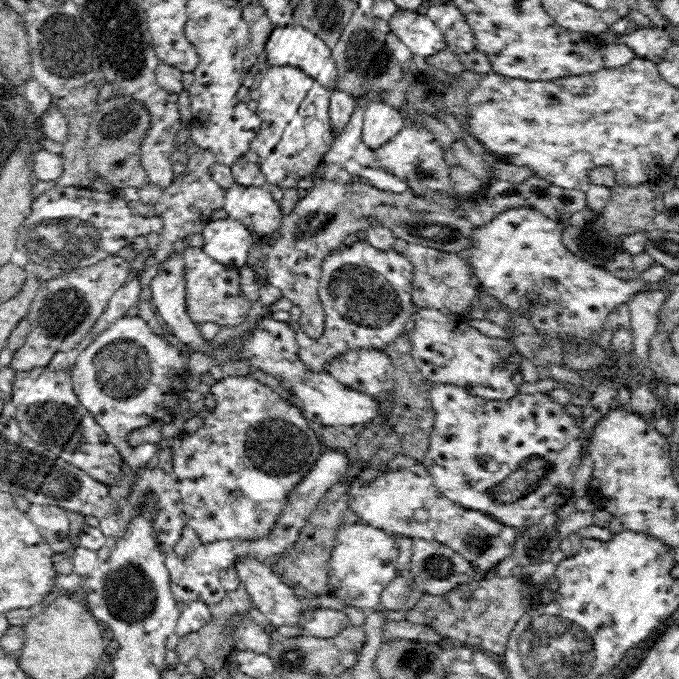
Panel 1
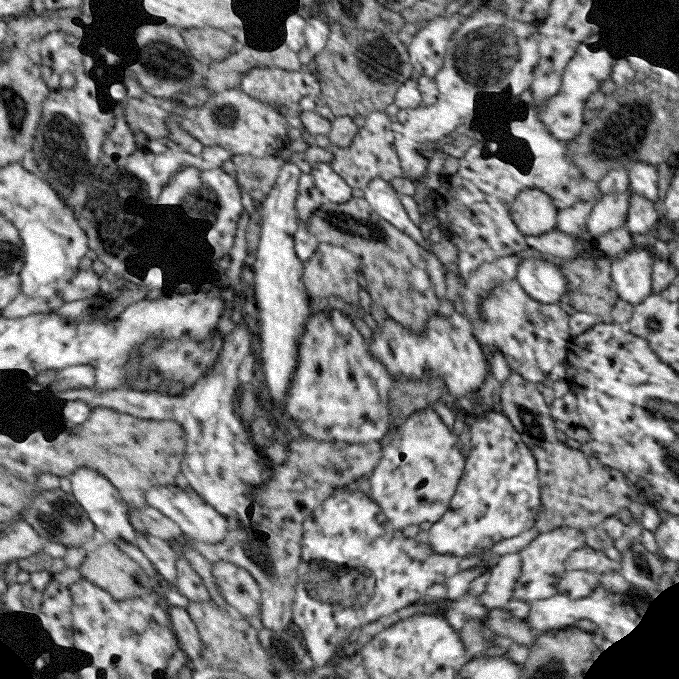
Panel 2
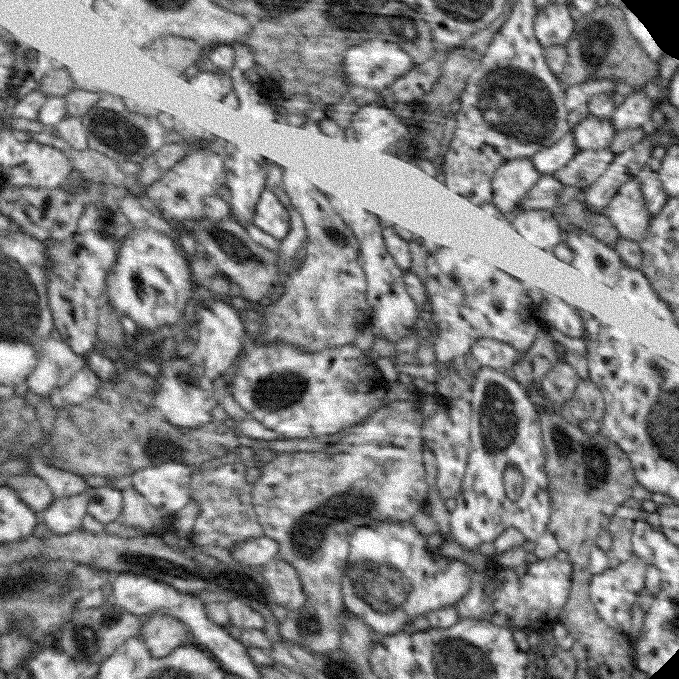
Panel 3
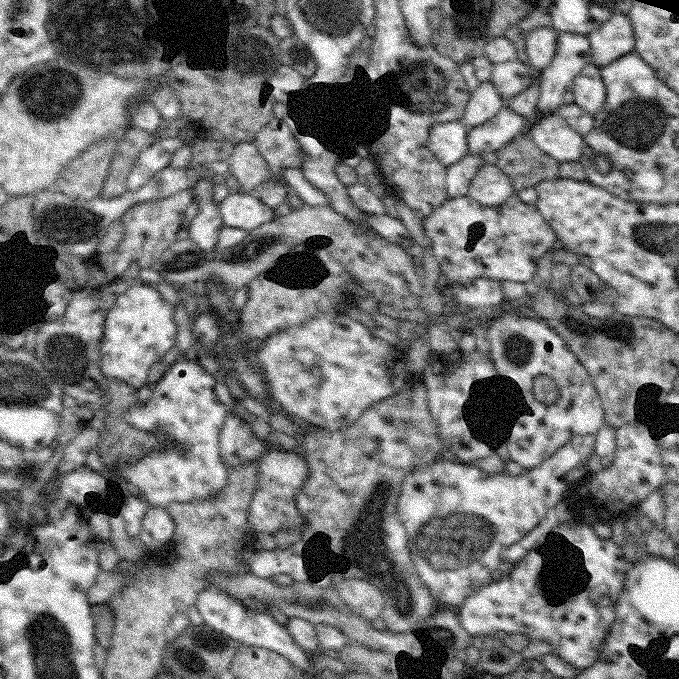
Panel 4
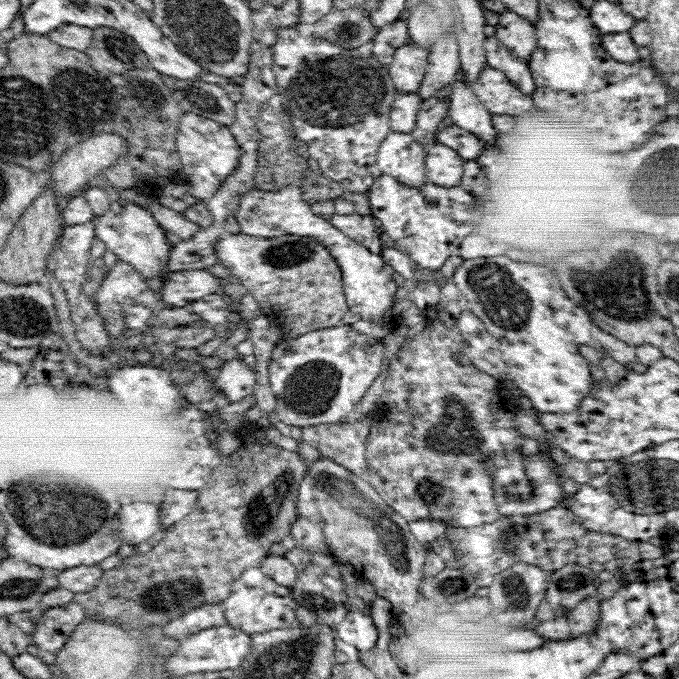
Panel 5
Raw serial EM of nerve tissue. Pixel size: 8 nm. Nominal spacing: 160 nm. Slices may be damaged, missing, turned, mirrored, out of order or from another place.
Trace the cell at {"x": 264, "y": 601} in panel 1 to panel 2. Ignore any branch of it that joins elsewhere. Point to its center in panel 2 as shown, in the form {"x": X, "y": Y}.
{"x": 96, "y": 494}

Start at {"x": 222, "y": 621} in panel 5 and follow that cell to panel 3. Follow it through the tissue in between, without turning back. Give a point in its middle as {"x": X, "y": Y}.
{"x": 34, "y": 493}

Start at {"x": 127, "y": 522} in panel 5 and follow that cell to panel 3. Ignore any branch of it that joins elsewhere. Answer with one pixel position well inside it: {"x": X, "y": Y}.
{"x": 56, "y": 361}

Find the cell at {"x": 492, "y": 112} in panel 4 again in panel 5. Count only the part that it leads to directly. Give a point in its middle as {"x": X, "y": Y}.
{"x": 402, "y": 116}

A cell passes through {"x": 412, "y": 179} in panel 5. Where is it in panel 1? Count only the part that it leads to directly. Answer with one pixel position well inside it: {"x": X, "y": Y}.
{"x": 288, "y": 45}

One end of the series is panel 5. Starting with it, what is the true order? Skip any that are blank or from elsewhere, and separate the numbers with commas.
5, 3, 4, 2, 1

